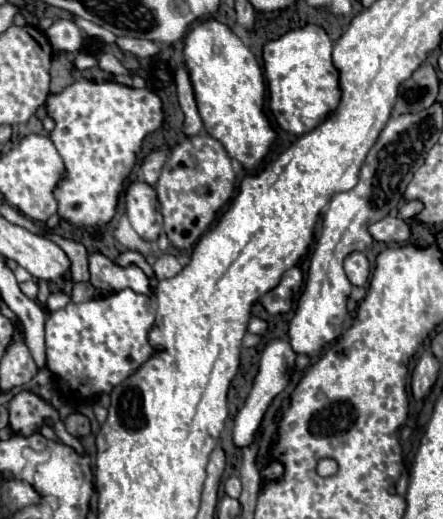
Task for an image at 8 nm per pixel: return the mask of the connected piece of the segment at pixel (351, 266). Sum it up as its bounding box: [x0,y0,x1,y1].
[345,252,371,286]

